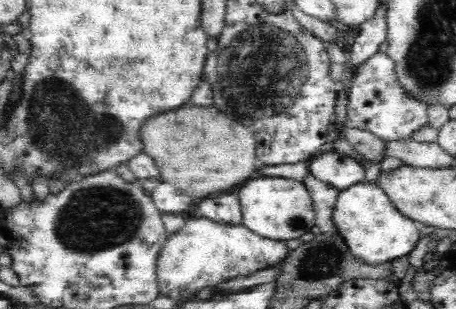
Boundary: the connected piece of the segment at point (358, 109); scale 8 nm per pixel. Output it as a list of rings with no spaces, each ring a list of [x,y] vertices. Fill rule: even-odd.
[[[376,52],[358,70],[353,70],[347,61],[343,65],[343,78],[340,84],[349,90],[346,127],[368,130],[383,141],[391,141],[410,139],[416,130],[427,125],[428,107],[404,93],[393,71],[394,62],[386,53]]]

